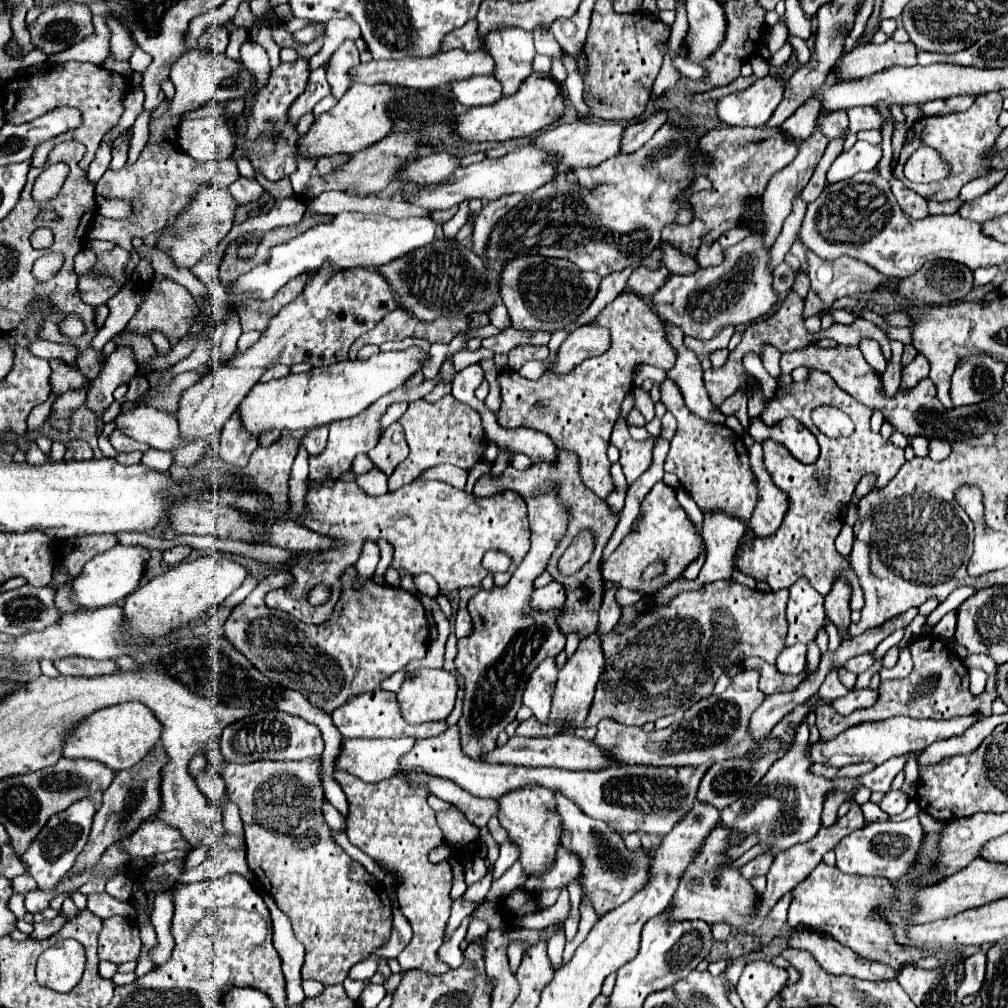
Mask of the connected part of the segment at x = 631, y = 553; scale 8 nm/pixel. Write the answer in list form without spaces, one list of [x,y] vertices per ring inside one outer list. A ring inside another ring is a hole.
[[[658,482],[646,494],[646,498],[642,502],[642,518],[636,520],[636,526],[632,528],[632,532],[622,540],[622,544],[616,548],[616,552],[604,564],[604,580],[614,580],[618,586],[642,592],[646,598],[650,598],[658,590],[666,588],[670,582],[680,580],[686,566],[700,556],[702,548],[704,548],[702,538],[696,534],[694,526],[690,524],[682,506],[678,504],[676,490],[666,486],[664,482]],[[658,558],[666,560],[666,564],[668,564],[666,574],[652,582],[642,582],[640,574],[644,572],[644,568],[648,564],[652,564]]]

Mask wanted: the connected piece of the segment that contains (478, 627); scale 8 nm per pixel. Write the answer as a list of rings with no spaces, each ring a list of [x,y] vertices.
[[[550,484],[524,500],[528,506],[532,548],[504,588],[496,586],[492,592],[480,590],[470,598],[468,610],[472,616],[472,634],[458,640],[458,654],[454,658],[456,670],[464,676],[464,710],[458,720],[460,742],[464,754],[474,760],[482,760],[484,754],[490,754],[496,748],[498,734],[516,720],[530,674],[544,658],[558,656],[566,644],[566,636],[558,626],[560,610],[534,610],[530,606],[530,596],[534,592],[534,580],[546,570],[552,552],[566,536],[570,508],[558,498],[556,484]]]

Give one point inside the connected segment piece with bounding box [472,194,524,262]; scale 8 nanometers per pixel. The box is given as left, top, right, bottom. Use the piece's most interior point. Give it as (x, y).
(489, 215)

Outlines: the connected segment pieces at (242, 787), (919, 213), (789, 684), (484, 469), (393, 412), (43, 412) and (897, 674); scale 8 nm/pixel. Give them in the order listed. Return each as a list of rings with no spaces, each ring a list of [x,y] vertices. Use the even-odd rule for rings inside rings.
[[[224,762],[217,766],[208,765],[207,771],[211,773],[217,773],[226,782],[226,794],[232,802],[236,802],[239,808],[240,818],[244,822],[244,836],[246,836],[246,856],[248,856],[248,866],[250,870],[256,874],[256,878],[260,880],[260,884],[266,888],[266,892],[274,898],[274,902],[278,904],[278,908],[290,918],[292,922],[292,930],[294,930],[294,936],[304,944],[306,948],[306,960],[304,960],[304,966],[302,966],[302,978],[312,978],[312,980],[318,980],[322,984],[342,984],[344,978],[348,976],[348,970],[366,960],[374,950],[378,950],[380,946],[384,946],[390,938],[390,926],[392,926],[392,904],[385,888],[376,882],[372,878],[372,874],[364,872],[364,866],[358,864],[356,860],[352,860],[330,836],[330,828],[328,824],[324,822],[324,816],[322,816],[322,798],[324,798],[324,792],[322,792],[322,784],[318,780],[318,766],[316,762],[252,762],[252,764],[234,764],[234,762]]]
[[[892,178],[890,184],[892,184],[892,192],[894,192],[894,196],[896,196],[902,212],[908,218],[924,218],[924,216],[928,216],[928,206],[926,206],[926,200],[922,196],[918,196],[914,190],[906,188],[896,178]]]
[[[746,658],[744,668],[752,668],[760,672],[760,690],[764,694],[774,694],[774,692],[790,692],[804,680],[806,670],[798,675],[782,674],[774,664],[764,662],[762,658]]]
[[[482,459],[478,463],[476,463],[476,465],[471,470],[468,471],[468,477],[465,486],[466,492],[473,492],[473,487],[478,478],[480,478],[480,476],[484,475],[485,473],[488,473],[490,467],[490,463],[487,462],[485,459]]]
[[[400,402],[400,404],[392,404],[388,410],[386,410],[386,416],[384,416],[384,422],[380,422],[380,428],[386,430],[394,420],[398,420],[404,412],[406,412],[408,404],[406,402]]]
[[[50,394],[50,400],[48,400],[46,404],[40,404],[40,406],[36,406],[36,408],[32,410],[32,414],[28,416],[28,432],[36,432],[36,430],[46,422],[46,418],[48,418],[48,414],[50,414],[50,406],[52,406],[54,400],[56,400],[56,396]]]
[[[902,648],[900,650],[900,658],[898,658],[898,664],[892,668],[892,670],[886,670],[882,668],[880,670],[880,676],[882,680],[894,680],[894,678],[906,678],[910,672],[912,672],[914,664],[912,664],[912,656],[910,656],[910,650],[908,648]]]

